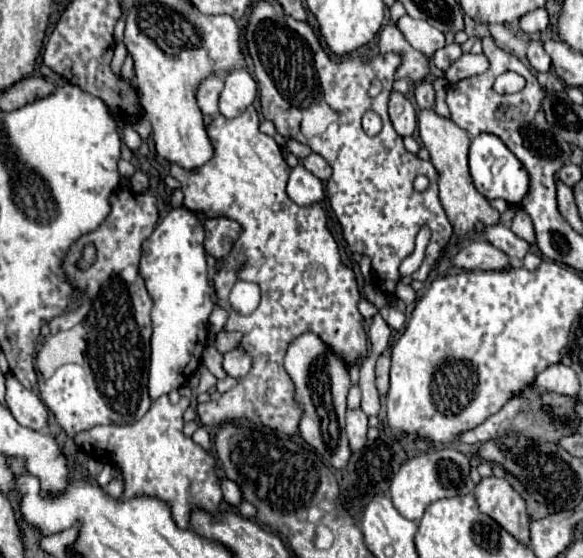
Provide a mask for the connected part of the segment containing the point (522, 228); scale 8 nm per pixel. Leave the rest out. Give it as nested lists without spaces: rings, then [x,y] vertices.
[[[514,207],[516,213],[514,213],[514,219],[512,219],[512,231],[522,237],[524,241],[528,241],[530,245],[534,245],[536,237],[534,237],[534,225],[532,225],[532,219],[528,217],[528,213],[522,209],[522,207]]]

